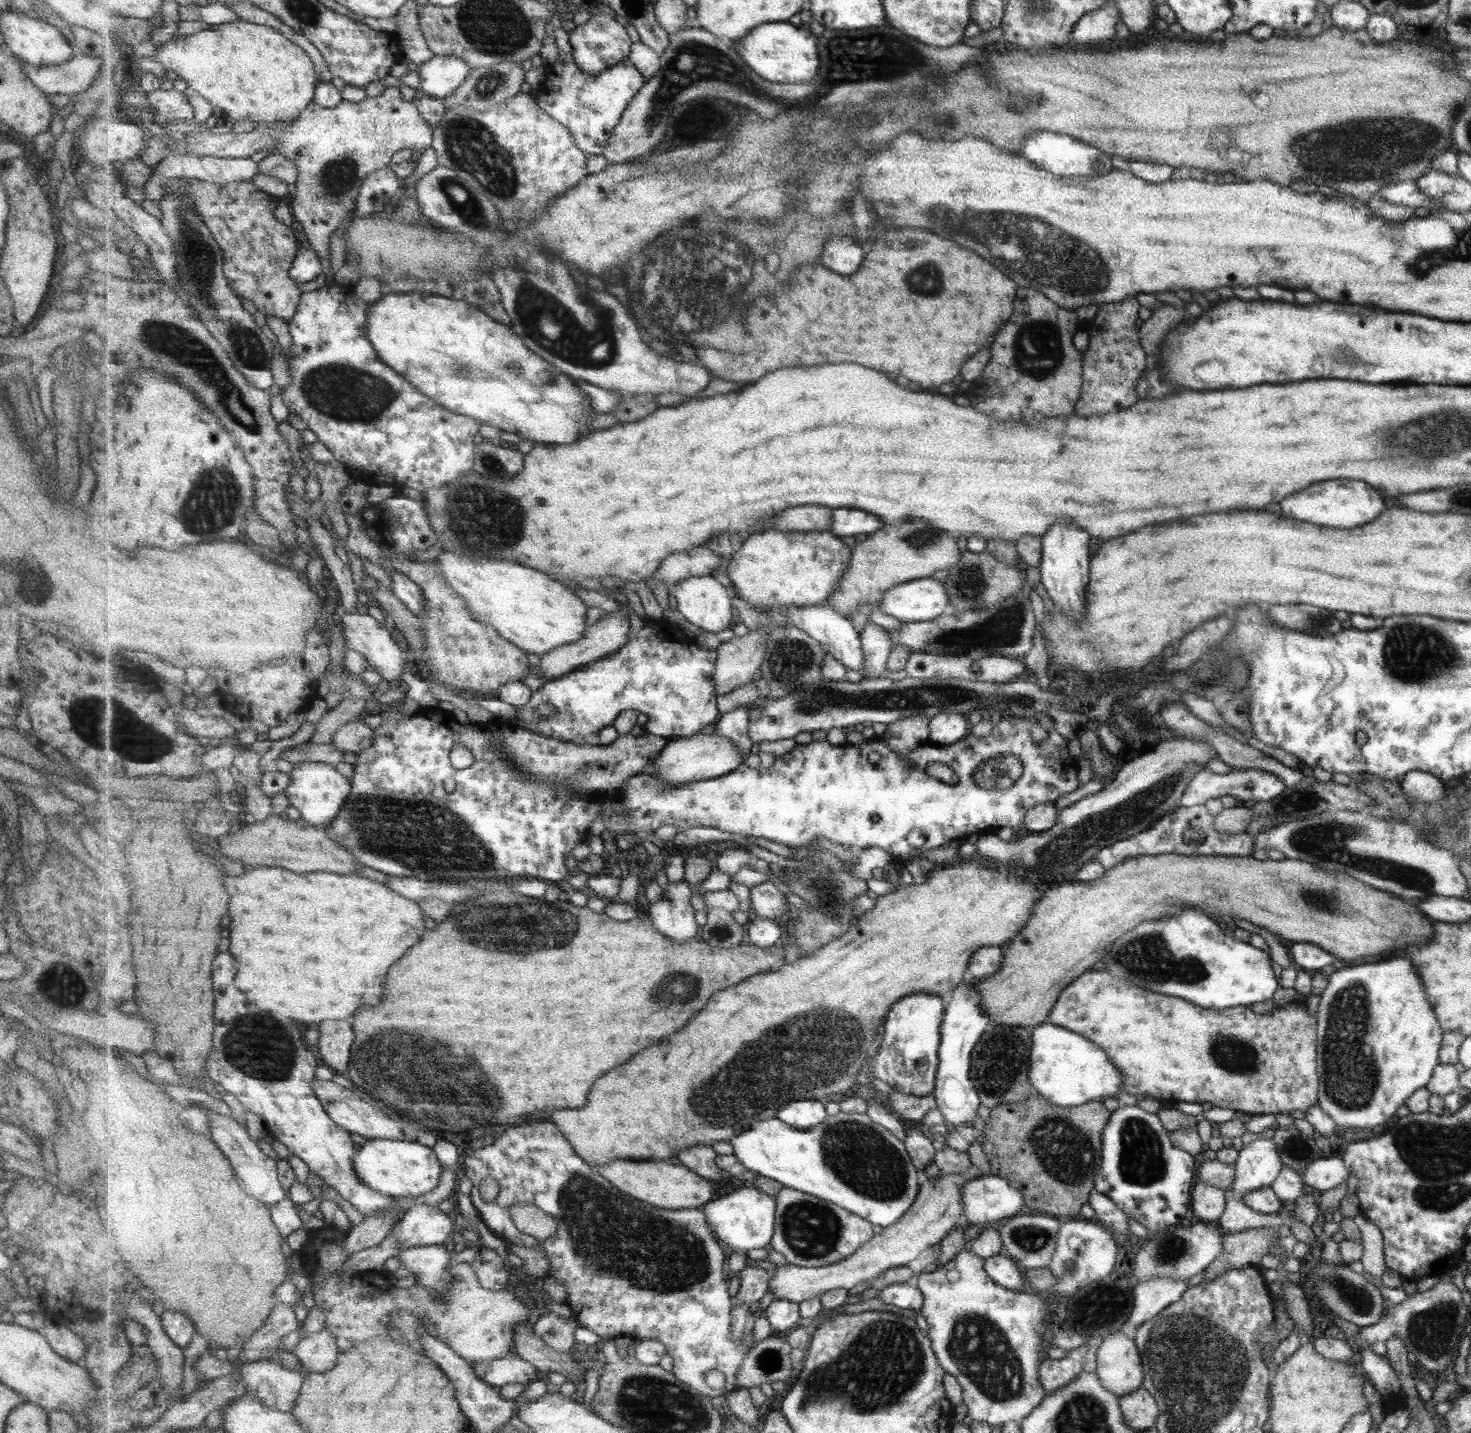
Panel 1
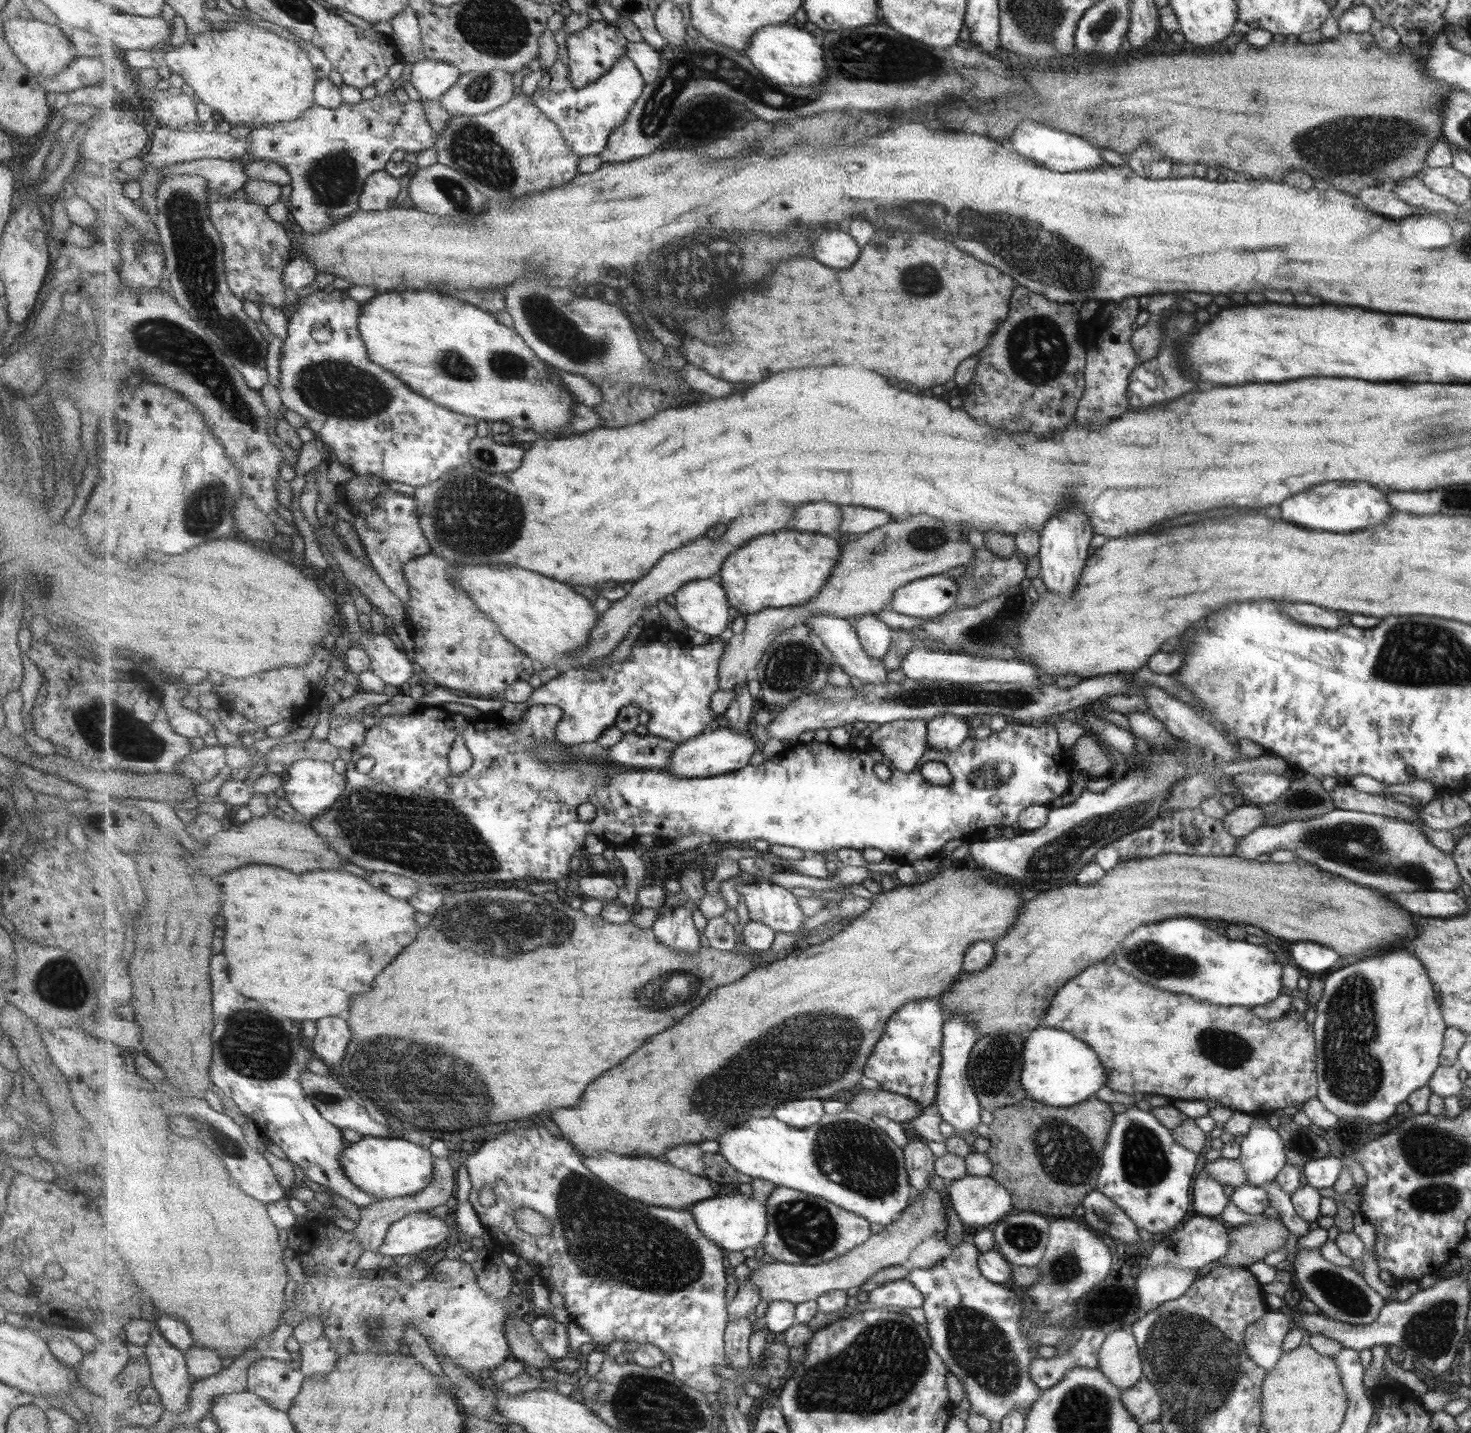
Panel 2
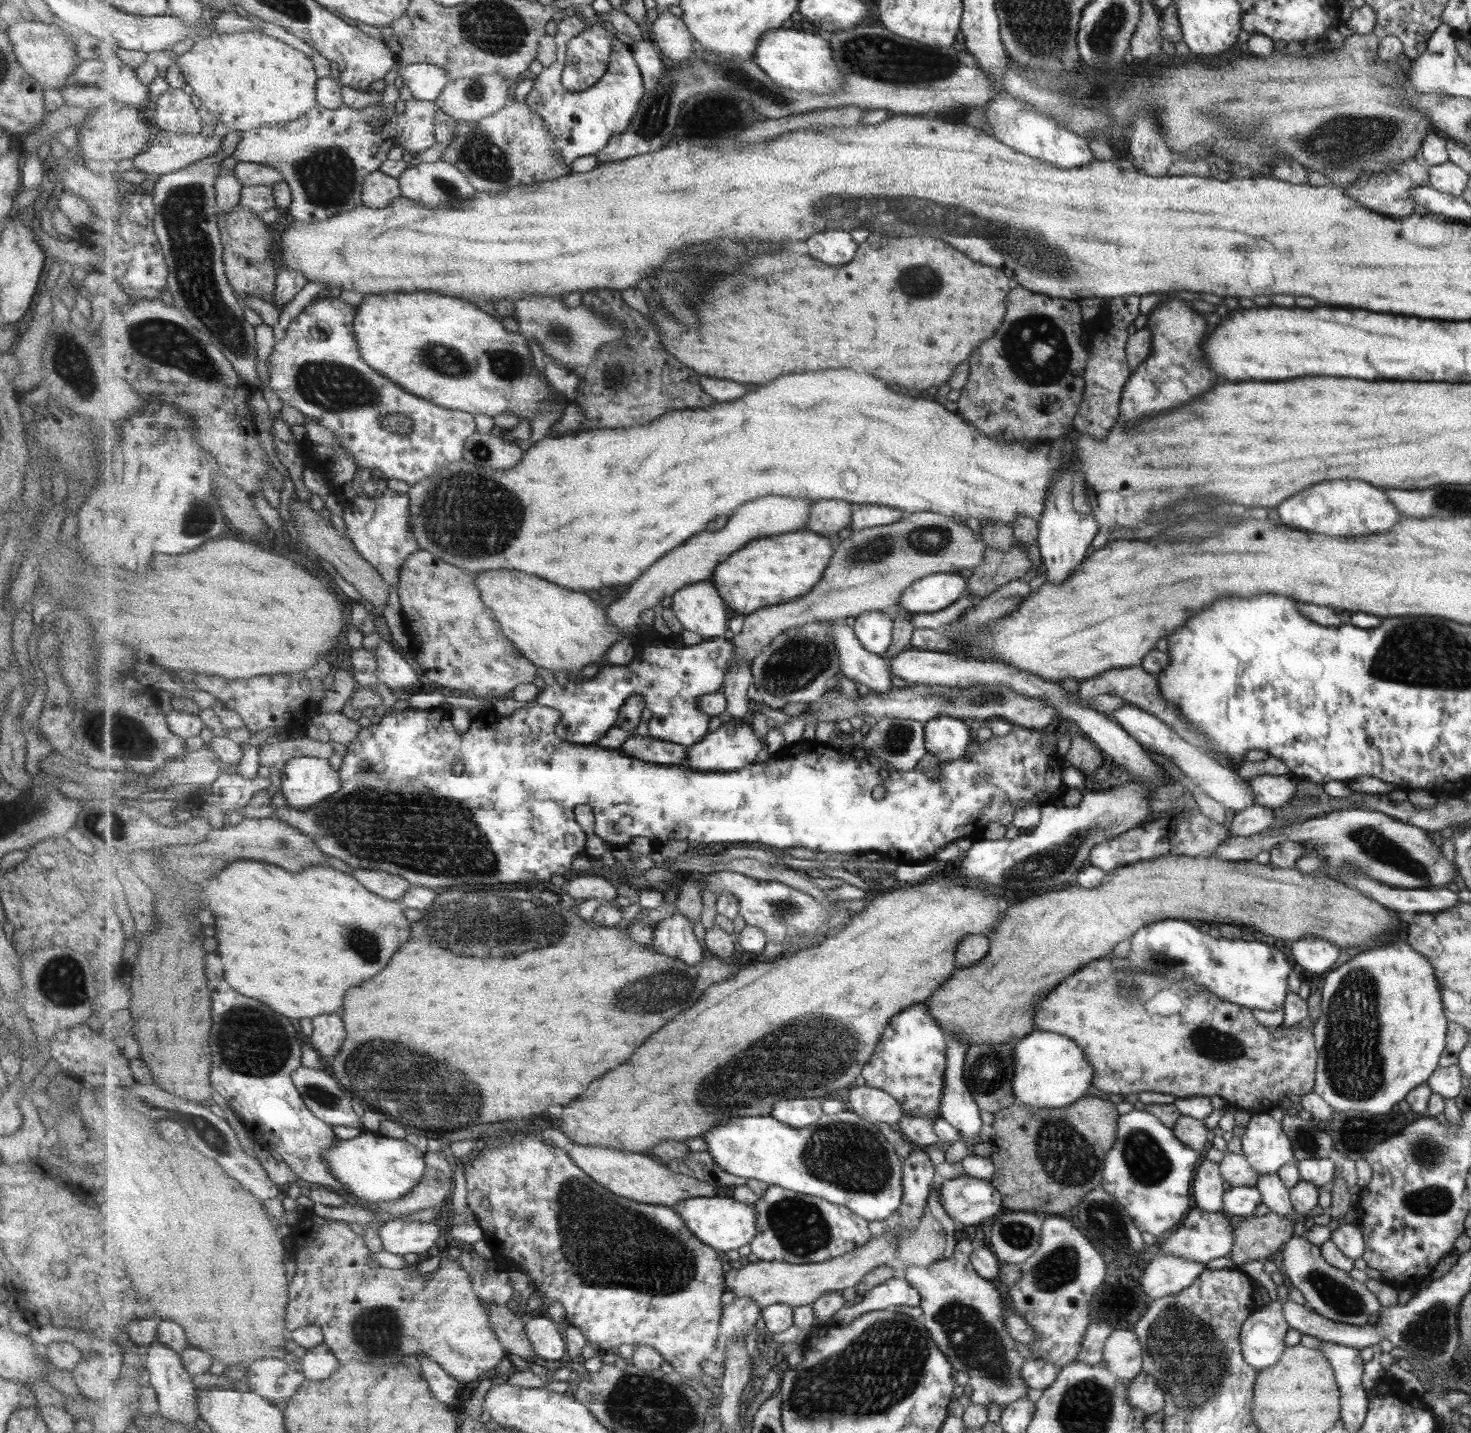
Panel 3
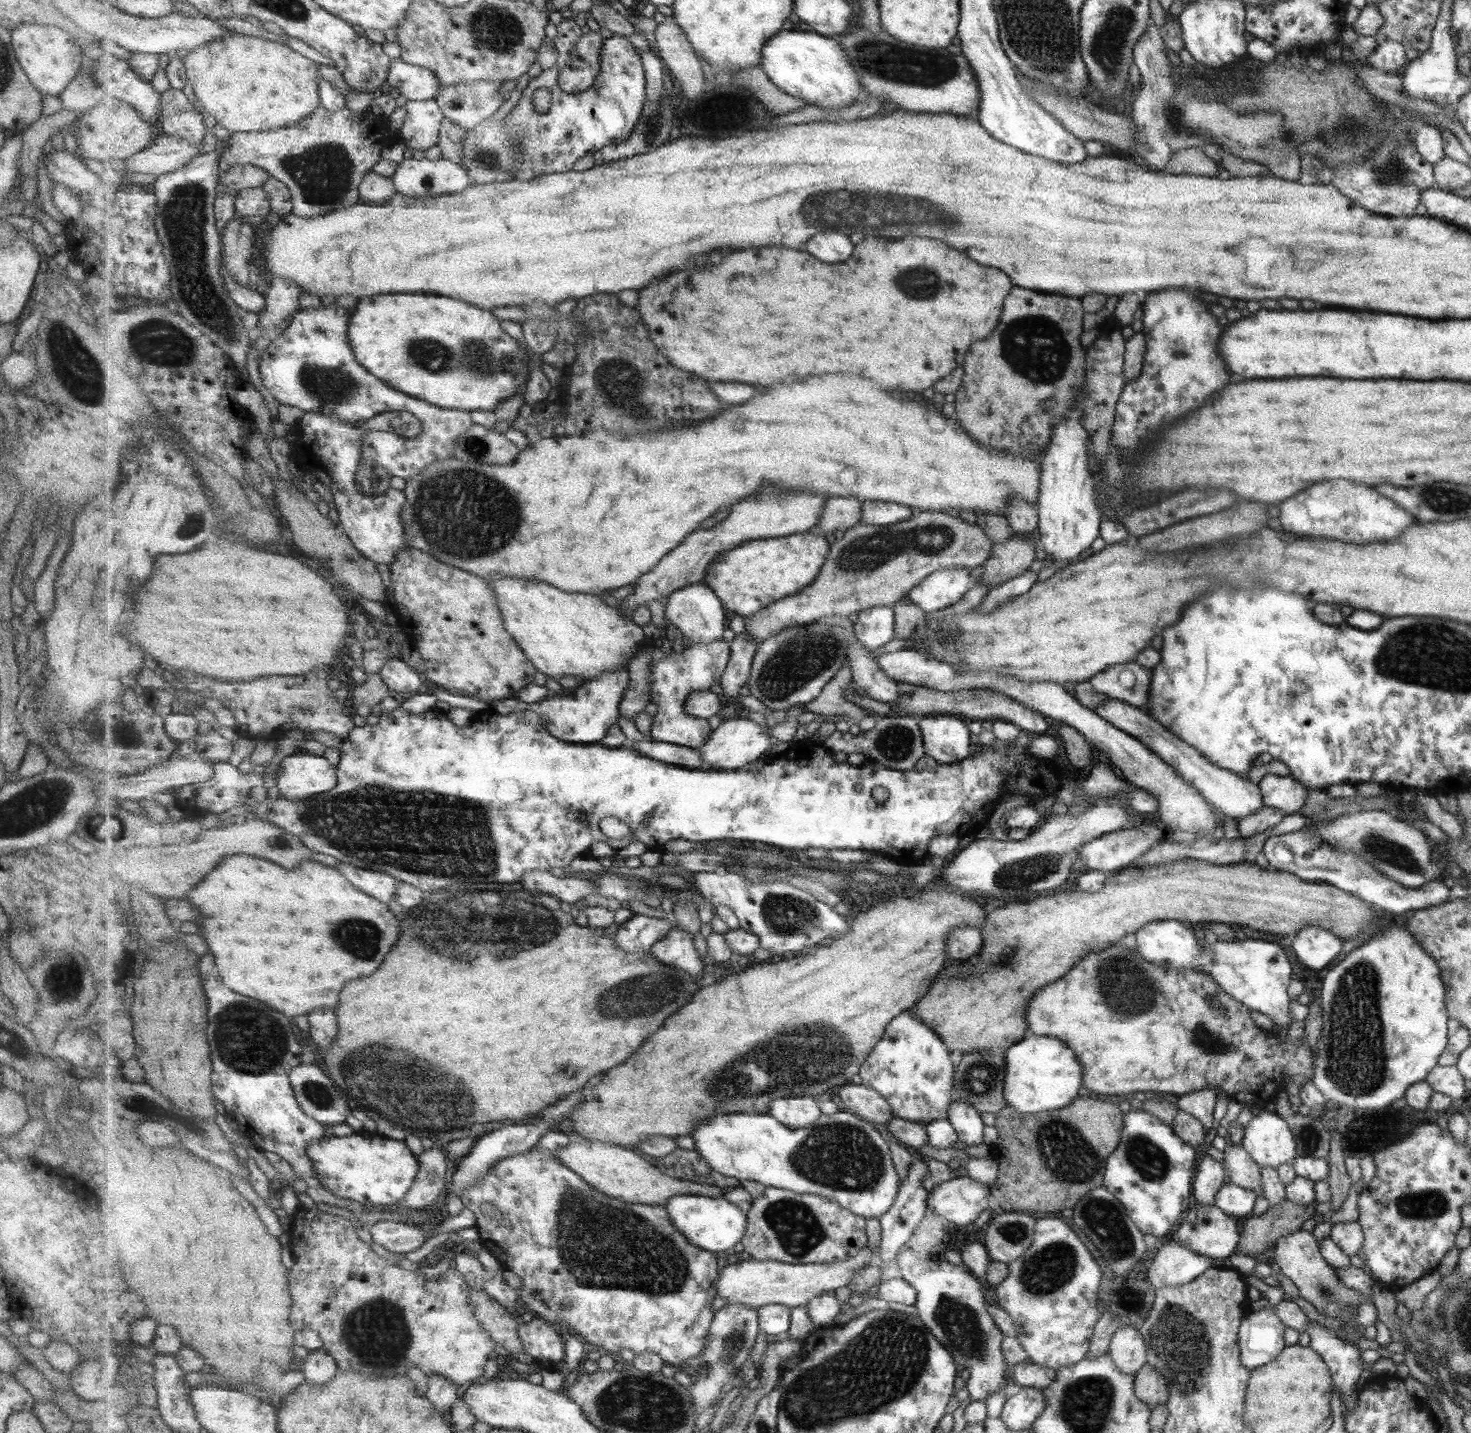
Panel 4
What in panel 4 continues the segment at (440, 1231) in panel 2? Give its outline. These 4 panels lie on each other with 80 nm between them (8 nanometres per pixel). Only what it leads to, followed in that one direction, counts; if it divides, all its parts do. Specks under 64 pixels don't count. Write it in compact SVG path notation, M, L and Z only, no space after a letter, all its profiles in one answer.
M377 1221L368 1228L374 1242L396 1253L413 1252L429 1238L427 1228L403 1221Z

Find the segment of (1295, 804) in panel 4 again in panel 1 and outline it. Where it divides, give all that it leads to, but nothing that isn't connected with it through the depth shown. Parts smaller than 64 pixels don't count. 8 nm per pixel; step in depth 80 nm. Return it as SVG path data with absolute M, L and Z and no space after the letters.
M1205 768L1201 772L1194 774L1193 778L1189 780L1189 784L1185 792L1183 792L1181 800L1175 804L1175 807L1189 808L1190 806L1203 805L1209 798L1219 798L1220 796L1233 796L1239 804L1243 805L1265 802L1283 792L1284 787L1285 783L1278 775L1272 775L1267 771L1232 769L1226 774L1215 774Z

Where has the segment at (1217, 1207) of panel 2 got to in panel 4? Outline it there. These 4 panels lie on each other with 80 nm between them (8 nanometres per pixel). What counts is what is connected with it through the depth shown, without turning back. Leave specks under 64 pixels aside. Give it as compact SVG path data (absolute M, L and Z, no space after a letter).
M1205 1155L1198 1162L1198 1170L1194 1178L1194 1196L1197 1204L1213 1205L1215 1192L1221 1188L1225 1171L1221 1162Z

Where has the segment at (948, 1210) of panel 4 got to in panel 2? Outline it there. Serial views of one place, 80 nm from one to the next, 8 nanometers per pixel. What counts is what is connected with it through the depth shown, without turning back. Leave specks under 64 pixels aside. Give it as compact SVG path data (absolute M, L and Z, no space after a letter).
M965 1175L946 1182L947 1200L963 1225L983 1228L1014 1212L1011 1195L989 1176Z

